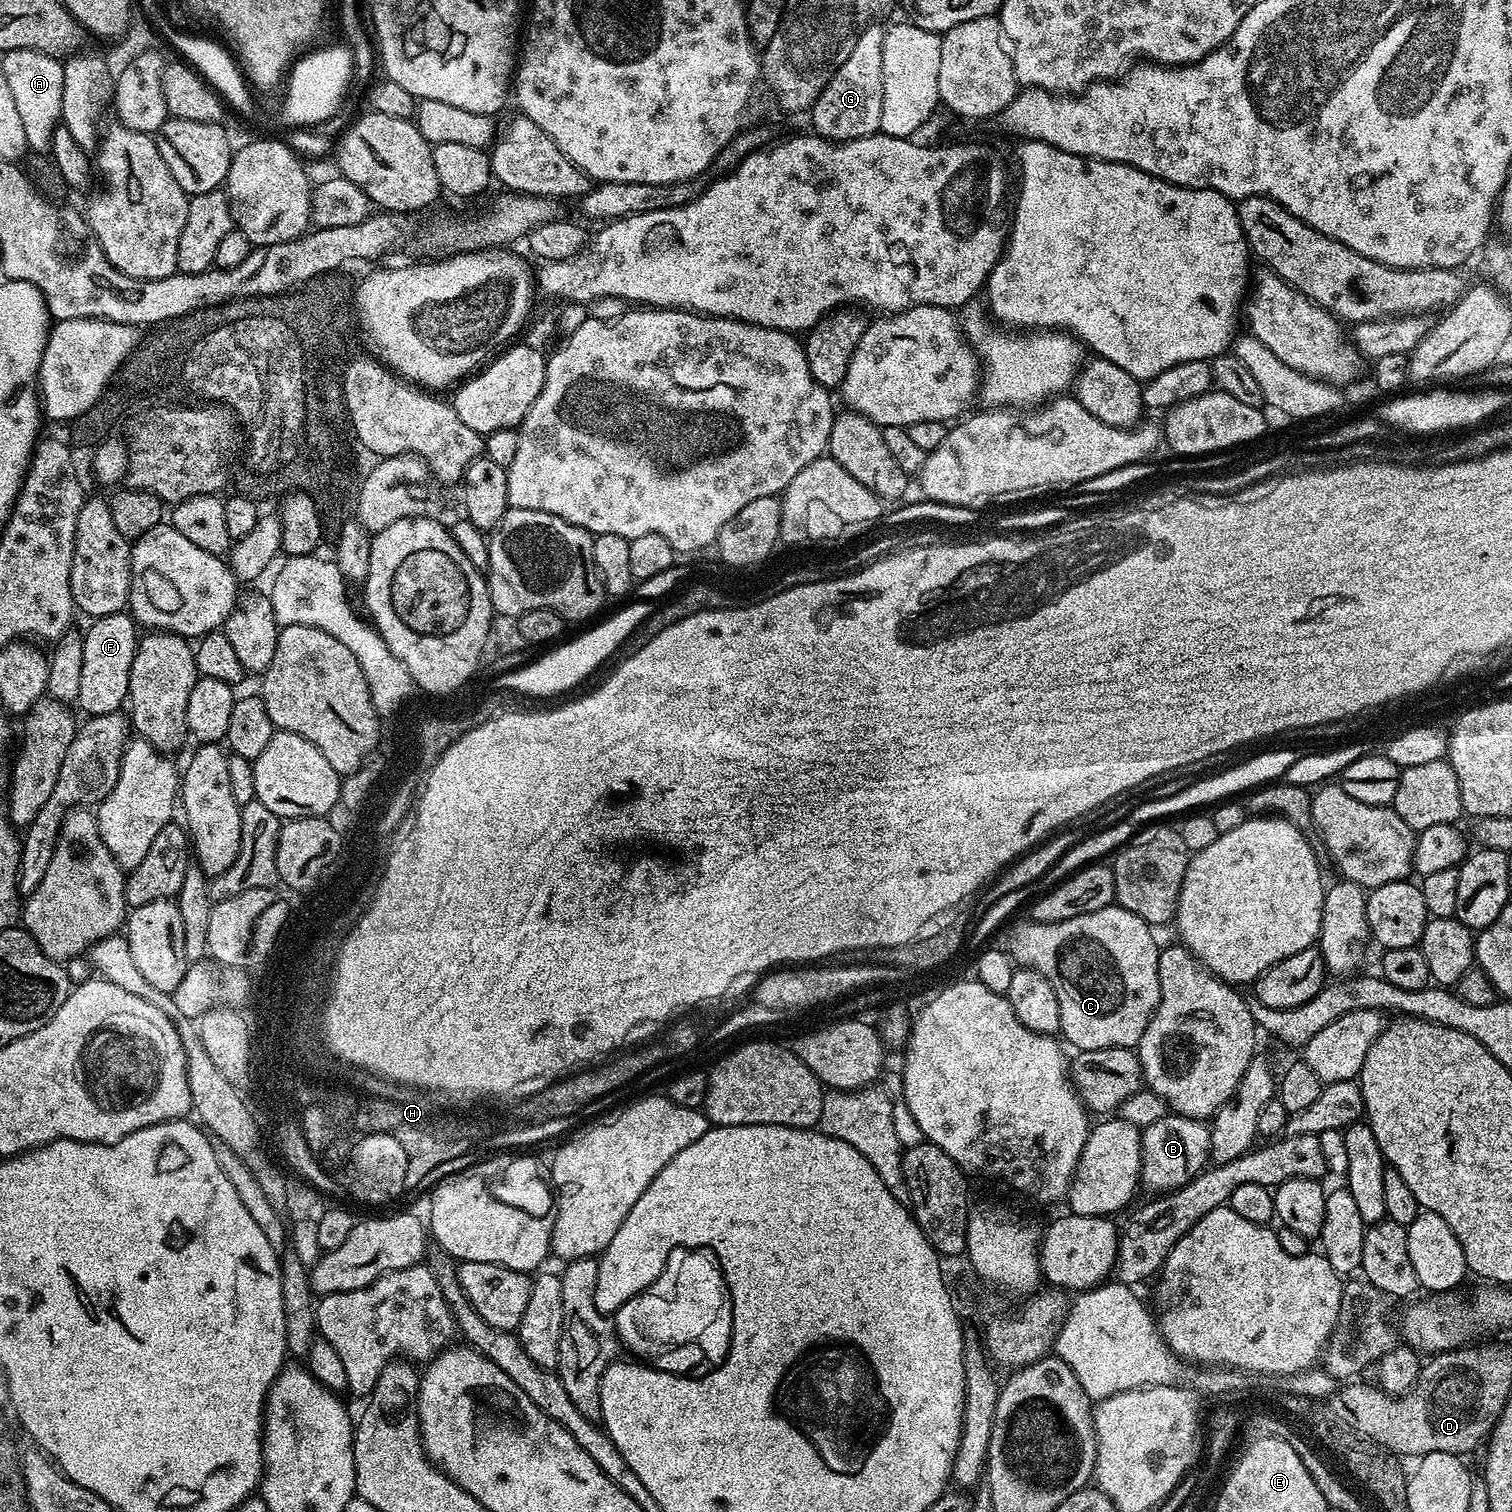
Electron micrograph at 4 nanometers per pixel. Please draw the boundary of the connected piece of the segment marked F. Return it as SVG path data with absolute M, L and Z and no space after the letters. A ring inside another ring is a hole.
M127 611L98 616L83 633L82 676L75 703L89 717L120 712L125 707L130 686L130 666L138 643L138 625Z

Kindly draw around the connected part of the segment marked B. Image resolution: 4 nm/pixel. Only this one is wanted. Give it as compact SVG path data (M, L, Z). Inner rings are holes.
M1165 1114L1150 1126L1142 1129L1142 1147L1144 1150L1144 1169L1140 1172L1140 1183L1152 1194L1175 1192L1188 1183L1193 1176L1200 1175L1210 1160L1212 1147L1211 1127L1205 1121L1189 1116Z

